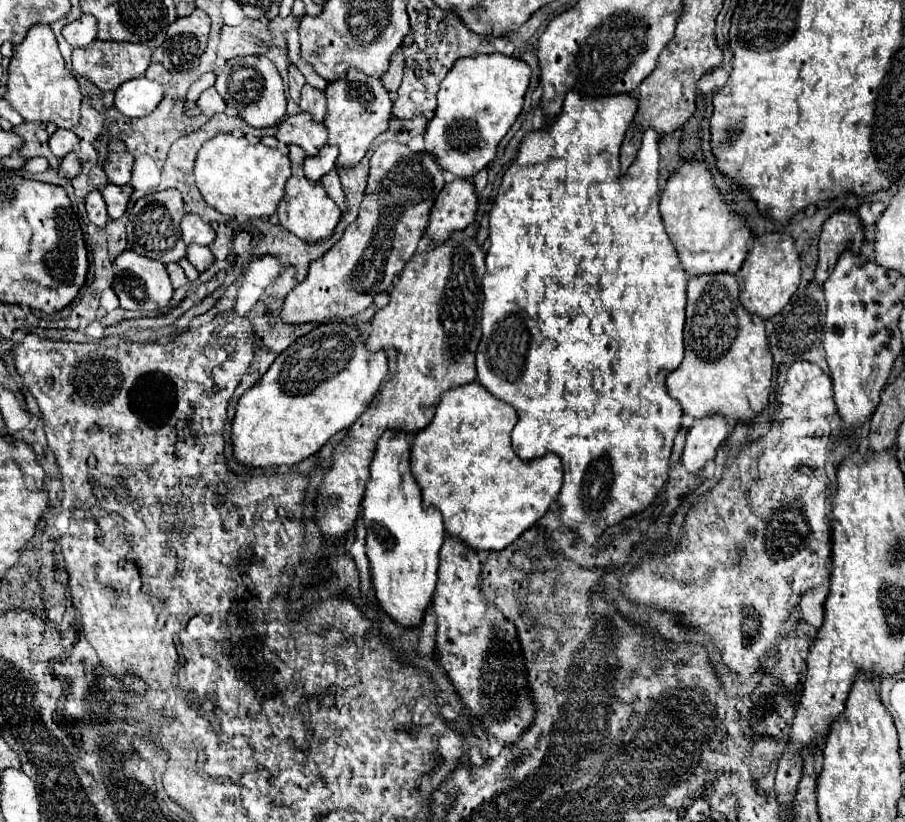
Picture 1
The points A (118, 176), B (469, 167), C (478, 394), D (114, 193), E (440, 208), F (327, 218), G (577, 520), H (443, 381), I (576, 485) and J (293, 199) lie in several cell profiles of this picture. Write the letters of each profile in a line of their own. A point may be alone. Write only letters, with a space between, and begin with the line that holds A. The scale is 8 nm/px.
A
B
C
D
E
F J
G I
H

